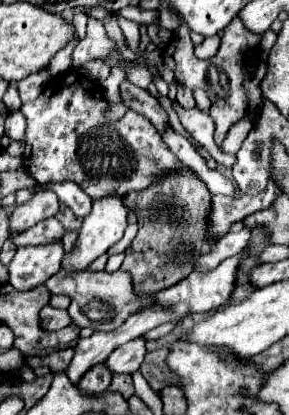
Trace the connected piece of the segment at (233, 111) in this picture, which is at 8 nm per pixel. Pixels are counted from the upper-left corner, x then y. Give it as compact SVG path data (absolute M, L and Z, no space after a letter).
M236 17L236 21L232 21L232 25L228 25L228 29L224 29L224 35L222 35L222 43L220 43L220 49L216 53L216 57L212 59L198 59L194 55L194 43L190 41L190 29L182 23L176 31L174 31L174 37L172 37L172 43L166 45L164 53L162 53L162 59L164 59L164 65L174 73L176 81L180 85L186 85L190 89L202 89L208 99L212 101L212 119L216 123L216 131L214 131L214 141L216 145L220 145L226 137L226 133L230 131L230 127L234 123L238 123L244 113L246 113L246 95L244 95L244 87L242 87L242 79L244 79L244 65L246 65L246 59L250 57L248 55L248 47L254 47L260 43L262 37L250 33L248 29L244 29L242 21Z

